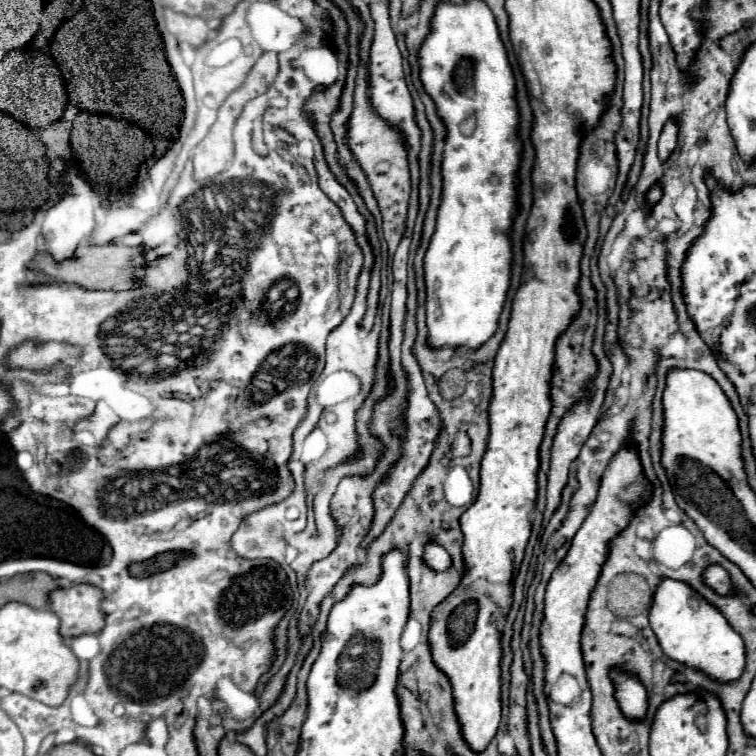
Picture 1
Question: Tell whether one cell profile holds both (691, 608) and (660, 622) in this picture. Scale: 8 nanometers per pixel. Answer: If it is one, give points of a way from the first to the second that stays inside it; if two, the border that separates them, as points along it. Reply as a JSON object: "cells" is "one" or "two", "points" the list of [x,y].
{"cells":"one","points":[[670,619]]}

